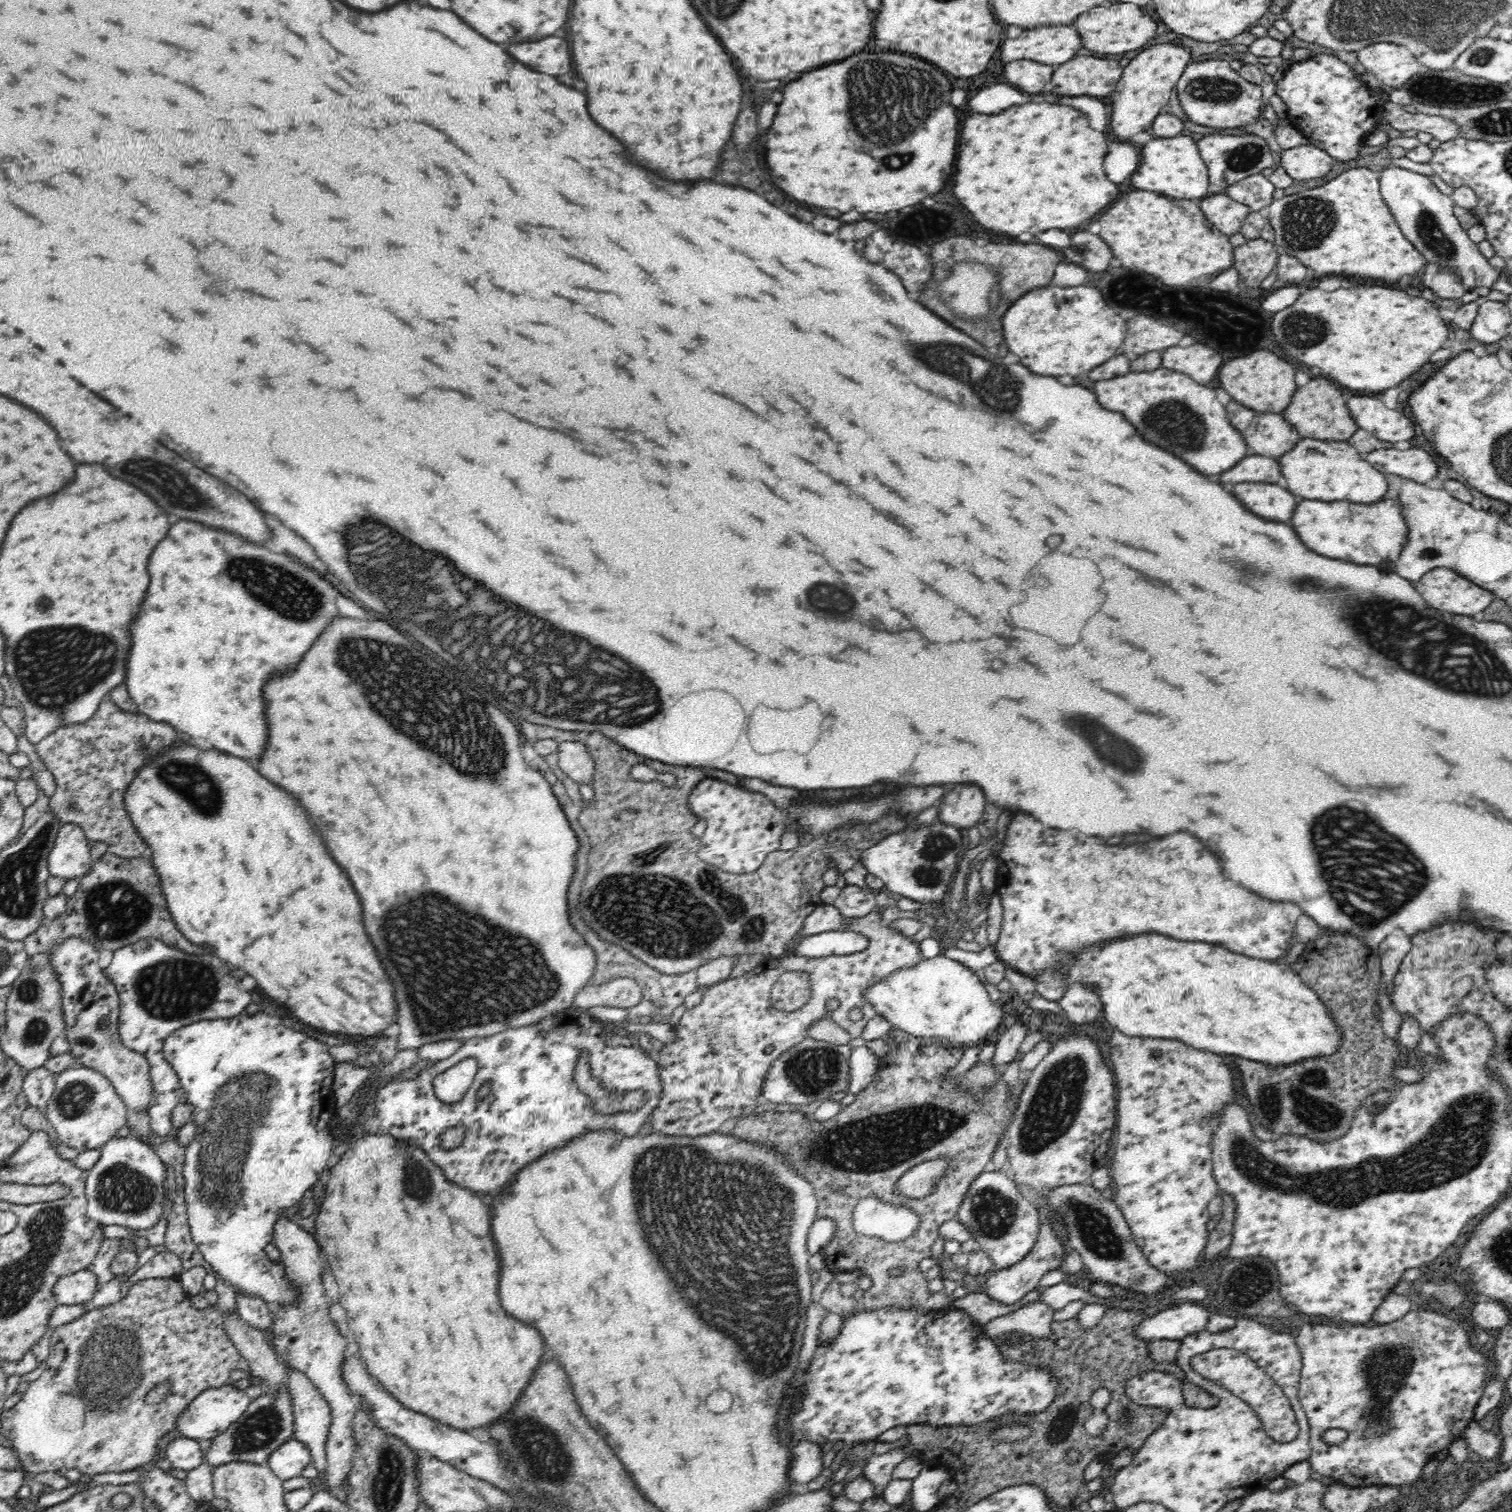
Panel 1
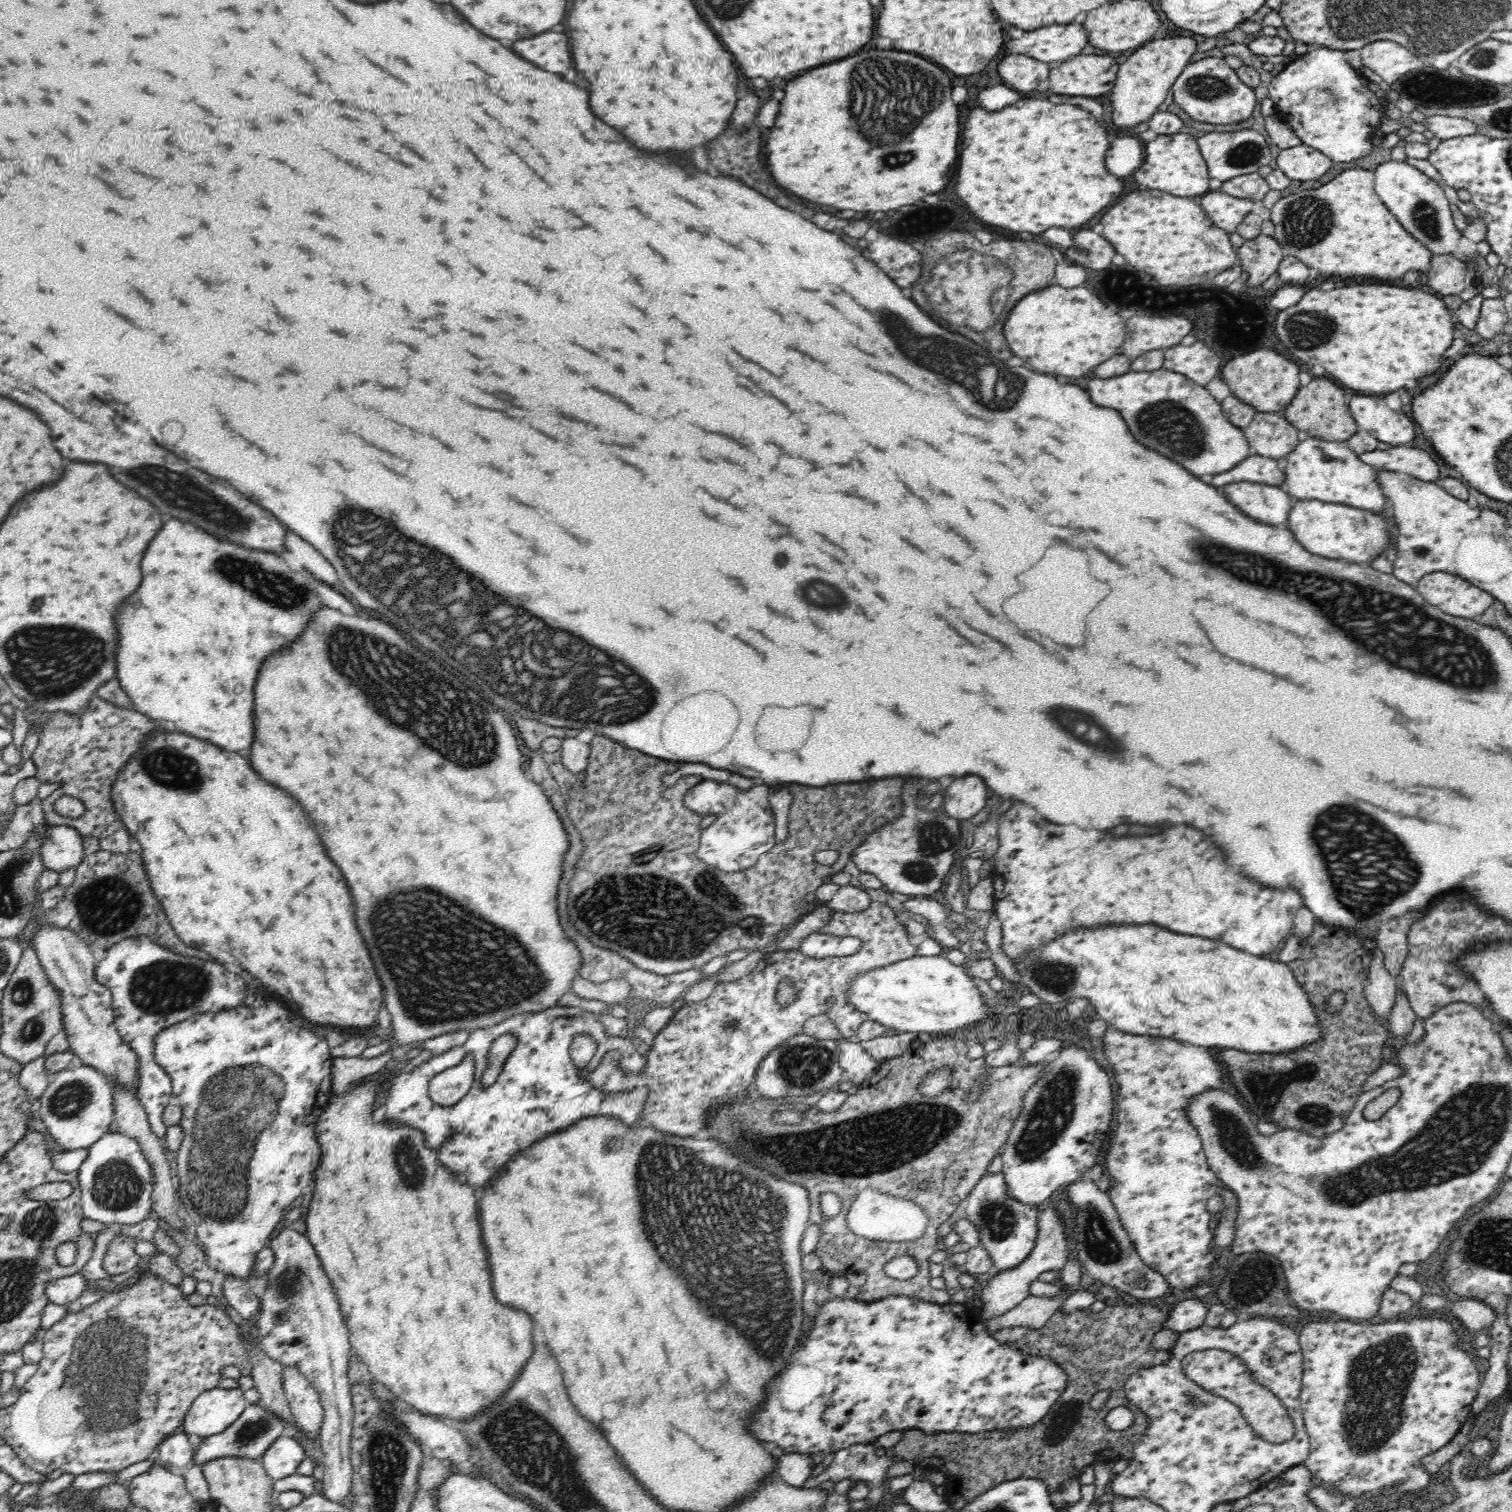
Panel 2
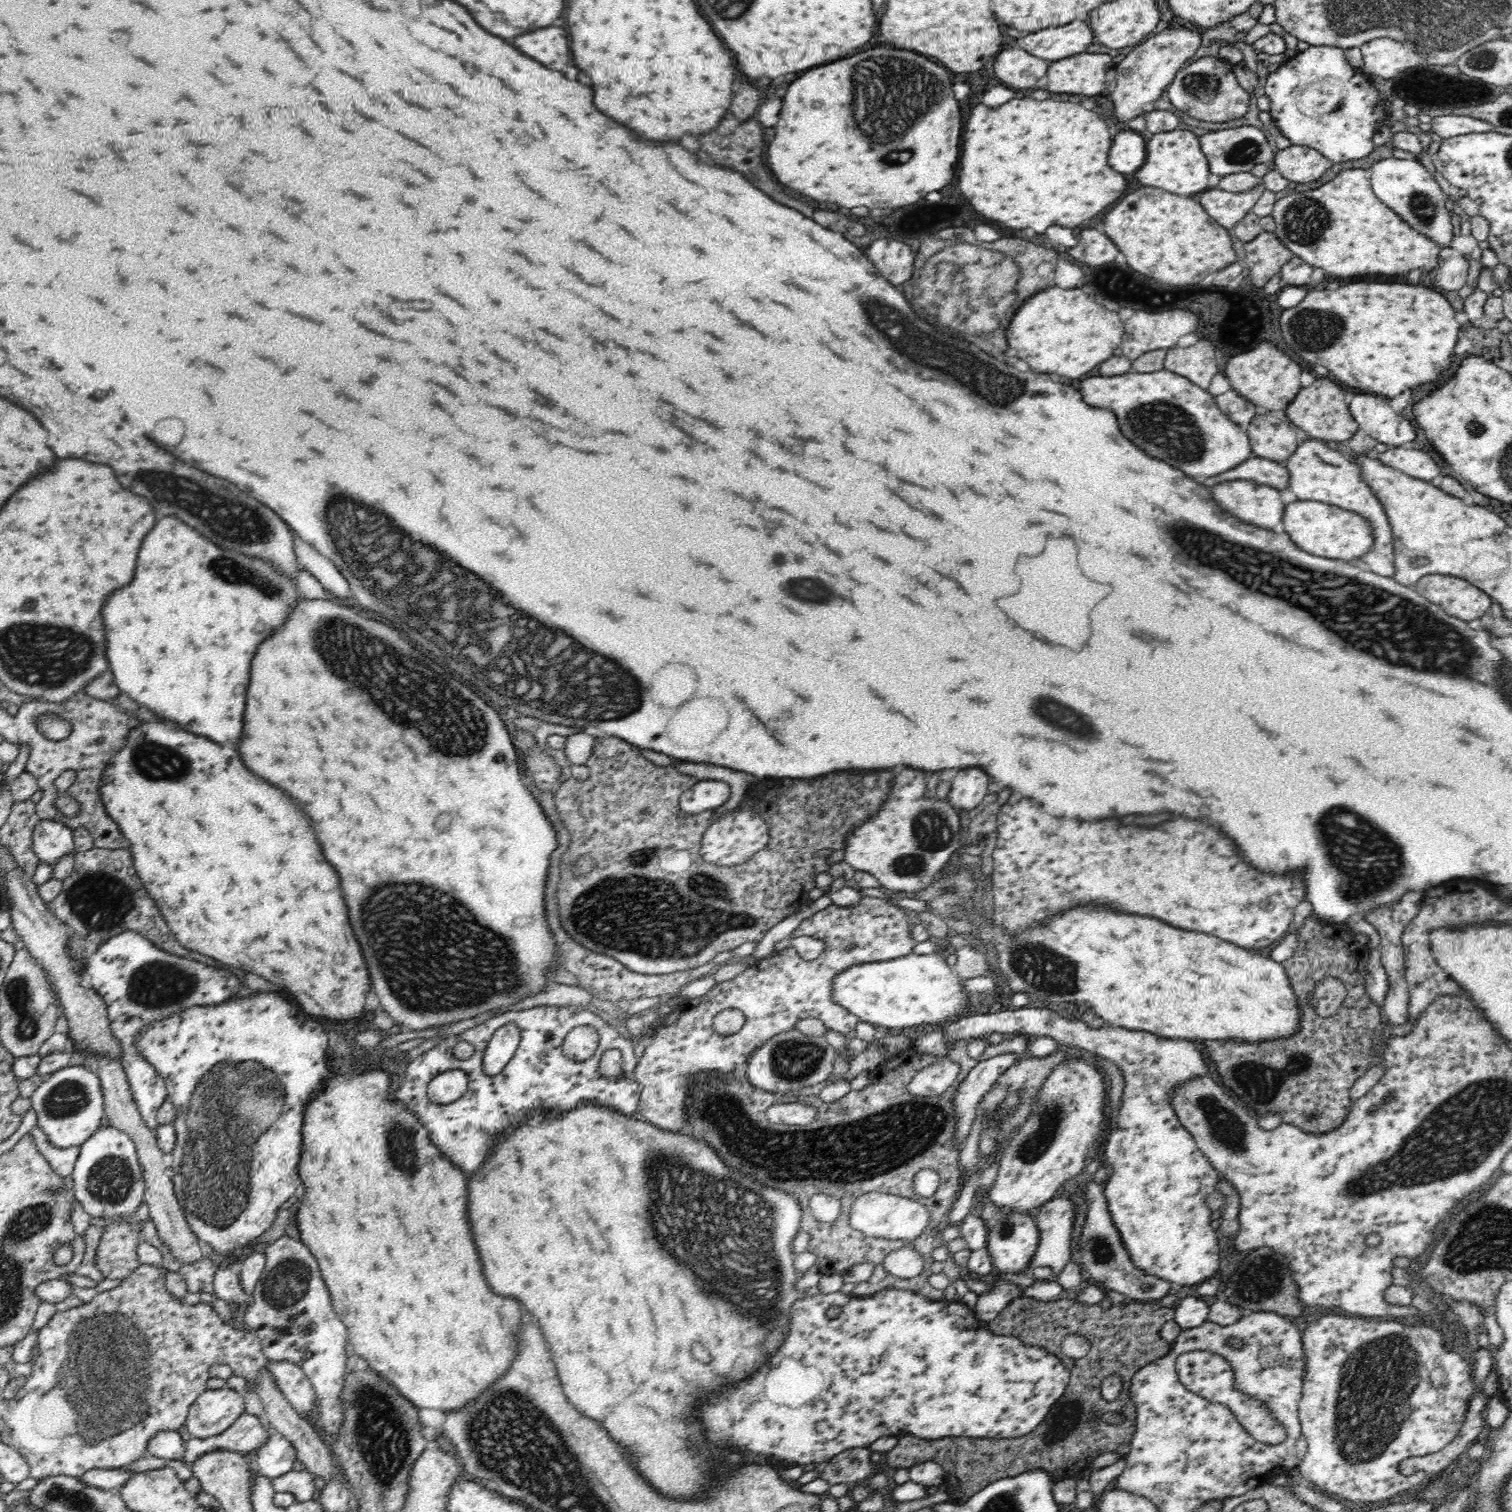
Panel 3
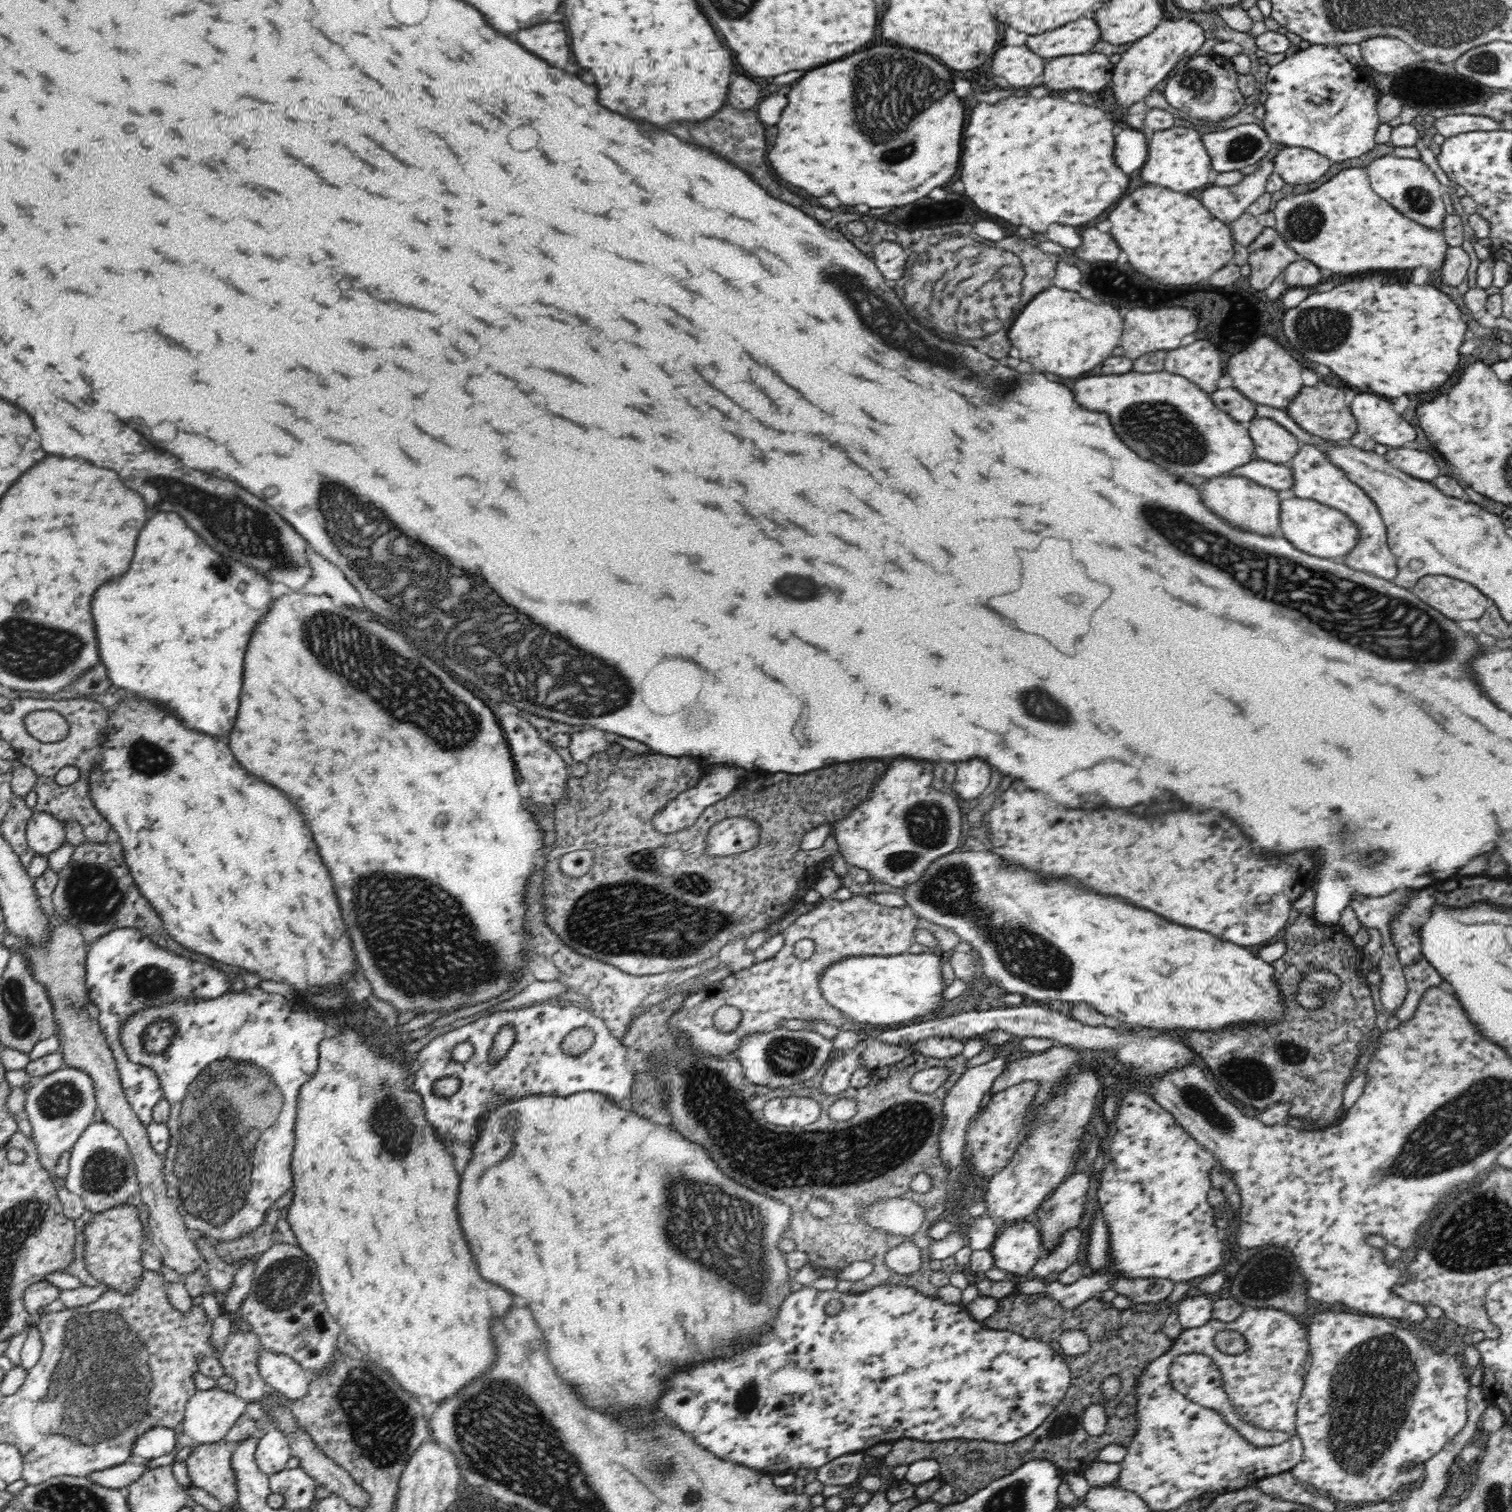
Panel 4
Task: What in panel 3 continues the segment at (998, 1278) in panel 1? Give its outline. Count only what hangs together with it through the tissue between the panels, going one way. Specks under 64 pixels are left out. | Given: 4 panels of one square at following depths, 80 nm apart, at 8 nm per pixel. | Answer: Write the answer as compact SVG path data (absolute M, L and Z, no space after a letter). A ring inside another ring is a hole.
M1062 1193L1053 1197L1036 1210L1033 1217L1039 1230L1039 1243L1032 1257L1030 1269L1024 1274L1031 1275L1032 1269L1037 1267L1050 1267L1057 1276L1070 1262L1070 1242L1072 1242L1072 1230L1074 1230L1075 1206L1071 1193ZM995 1281L994 1288L990 1292L979 1296L976 1304L972 1306L972 1311L977 1319L988 1323L1006 1308L1008 1301L1015 1300L1022 1295L1023 1290L1020 1287L1010 1284L1010 1282Z

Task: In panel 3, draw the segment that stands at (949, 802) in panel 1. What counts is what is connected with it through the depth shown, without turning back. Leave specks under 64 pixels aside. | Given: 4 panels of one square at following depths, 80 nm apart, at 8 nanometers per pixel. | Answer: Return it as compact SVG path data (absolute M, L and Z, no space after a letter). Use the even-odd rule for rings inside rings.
M964 768L952 780L952 789L947 797L956 811L970 811L982 802L988 792L988 774L980 768Z

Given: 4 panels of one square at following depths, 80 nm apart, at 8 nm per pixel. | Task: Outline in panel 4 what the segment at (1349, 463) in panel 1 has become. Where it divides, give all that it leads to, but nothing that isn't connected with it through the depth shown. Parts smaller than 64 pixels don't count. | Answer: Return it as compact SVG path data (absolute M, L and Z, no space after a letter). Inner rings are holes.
M1310 444L1300 446L1298 454L1292 457L1288 465L1291 468L1294 479L1294 484L1291 488L1292 492L1298 498L1315 500L1320 504L1335 508L1340 513L1348 516L1350 521L1354 523L1356 534L1360 534L1360 542L1352 548L1350 554L1340 558L1348 568L1360 570L1360 572L1368 572L1368 574L1374 574L1374 576L1384 578L1384 580L1392 580L1396 576L1394 556L1392 556L1392 552L1388 548L1386 527L1374 501L1368 497L1363 488L1348 480L1342 469L1332 465L1332 463L1328 464L1324 460L1324 455L1322 456L1322 453L1318 452L1318 448L1310 446Z

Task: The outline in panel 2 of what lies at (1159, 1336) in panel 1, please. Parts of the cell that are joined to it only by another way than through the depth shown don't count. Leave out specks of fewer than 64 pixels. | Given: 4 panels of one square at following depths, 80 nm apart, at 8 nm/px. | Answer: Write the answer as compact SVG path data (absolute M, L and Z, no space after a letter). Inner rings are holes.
M1198 1298L1176 1303L1176 1308L1169 1313L1164 1328L1176 1333L1184 1333L1200 1328L1205 1324L1208 1308Z

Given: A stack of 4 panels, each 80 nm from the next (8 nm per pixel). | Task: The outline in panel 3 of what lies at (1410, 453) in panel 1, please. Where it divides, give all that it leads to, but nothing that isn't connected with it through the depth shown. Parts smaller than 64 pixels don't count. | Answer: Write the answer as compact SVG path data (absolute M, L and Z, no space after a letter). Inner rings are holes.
M1391 447L1382 453L1374 453L1382 464L1402 470L1408 476L1420 480L1431 481L1438 476L1438 464L1430 458L1430 454L1422 450L1406 450L1402 447Z

